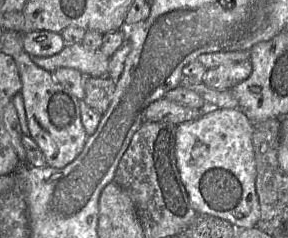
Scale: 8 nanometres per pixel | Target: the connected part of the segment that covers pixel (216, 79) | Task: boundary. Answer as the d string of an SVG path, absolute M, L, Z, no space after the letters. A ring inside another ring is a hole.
M250 60L221 65L206 70L203 84L215 90L231 90L237 84L246 80L252 73Z

